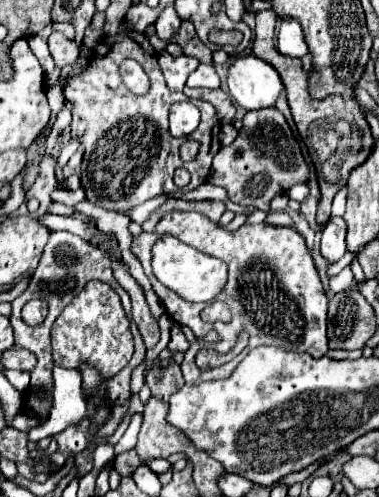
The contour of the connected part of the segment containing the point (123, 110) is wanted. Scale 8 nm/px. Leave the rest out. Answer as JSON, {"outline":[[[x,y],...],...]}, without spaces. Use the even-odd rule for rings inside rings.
{"outline":[[[121,21],[117,33],[113,37],[103,37],[103,43],[99,43],[95,49],[93,49],[93,57],[87,65],[87,69],[79,75],[73,75],[69,81],[67,81],[67,87],[65,87],[65,97],[67,101],[73,101],[75,109],[73,109],[73,121],[71,121],[71,137],[73,139],[79,139],[81,147],[83,147],[83,161],[81,161],[81,187],[85,189],[85,195],[87,195],[87,201],[91,201],[93,205],[99,205],[103,209],[109,209],[109,211],[119,211],[119,213],[125,213],[141,203],[145,203],[147,199],[153,199],[161,193],[187,193],[187,191],[193,191],[197,189],[201,183],[207,181],[209,177],[209,171],[211,171],[211,161],[215,157],[215,153],[219,151],[221,143],[219,143],[219,119],[215,115],[215,107],[209,105],[207,101],[197,101],[197,107],[203,111],[203,119],[201,119],[201,125],[195,129],[193,135],[185,137],[185,139],[175,139],[171,137],[169,133],[169,121],[167,121],[167,115],[169,115],[169,107],[171,103],[175,101],[183,101],[187,99],[183,93],[175,93],[175,91],[169,91],[167,85],[165,85],[165,79],[163,79],[163,73],[159,69],[159,63],[157,63],[157,53],[155,49],[151,47],[147,35],[143,31],[133,31],[129,29],[127,21]],[[123,57],[133,57],[137,59],[147,75],[151,77],[151,89],[147,95],[143,97],[135,97],[133,93],[129,93],[125,89],[125,85],[121,83],[119,79],[119,73],[117,73],[117,67],[121,63]],[[187,139],[193,139],[199,143],[199,153],[193,161],[183,161],[181,155],[179,155],[179,147],[187,141]],[[177,167],[185,167],[189,173],[191,173],[191,183],[187,187],[177,187],[173,183],[173,171]]]}

